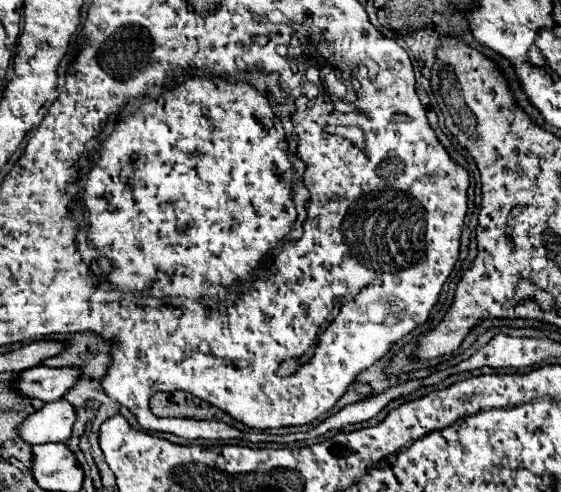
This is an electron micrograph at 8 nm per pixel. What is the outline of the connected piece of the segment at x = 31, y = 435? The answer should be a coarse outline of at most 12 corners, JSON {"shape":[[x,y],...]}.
{"shape":[[54,400],[30,414],[22,438],[36,446],[66,442],[76,408]]}

